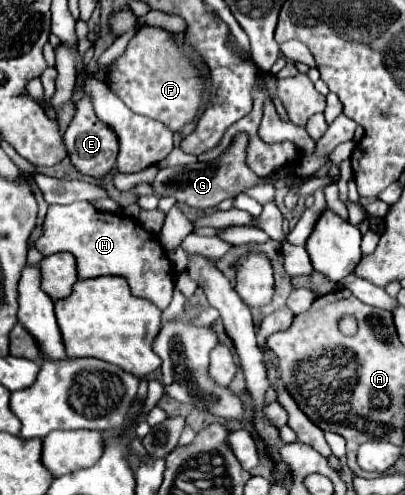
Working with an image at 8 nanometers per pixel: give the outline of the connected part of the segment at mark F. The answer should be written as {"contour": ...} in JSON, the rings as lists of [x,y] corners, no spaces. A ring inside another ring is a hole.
{"contour":[[[142,27],[110,69],[110,89],[134,113],[162,121],[172,131],[182,129],[202,109],[204,87],[206,79],[202,79],[200,71],[182,57],[170,39],[170,33],[156,27]]]}

